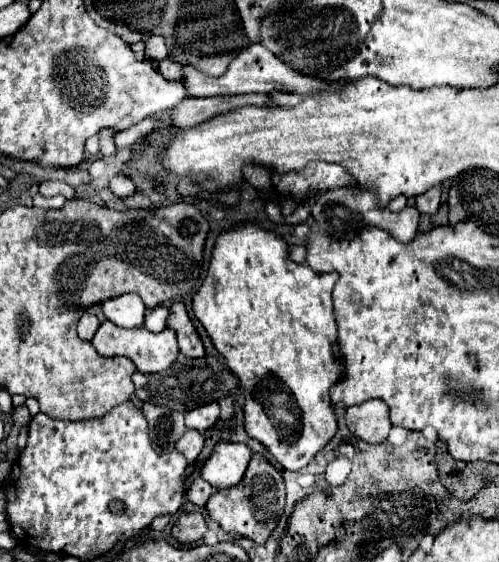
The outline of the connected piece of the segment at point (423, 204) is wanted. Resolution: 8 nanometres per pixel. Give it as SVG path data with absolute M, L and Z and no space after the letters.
M430 188L430 192L424 192L416 198L416 208L422 214L436 214L440 206L440 188Z

